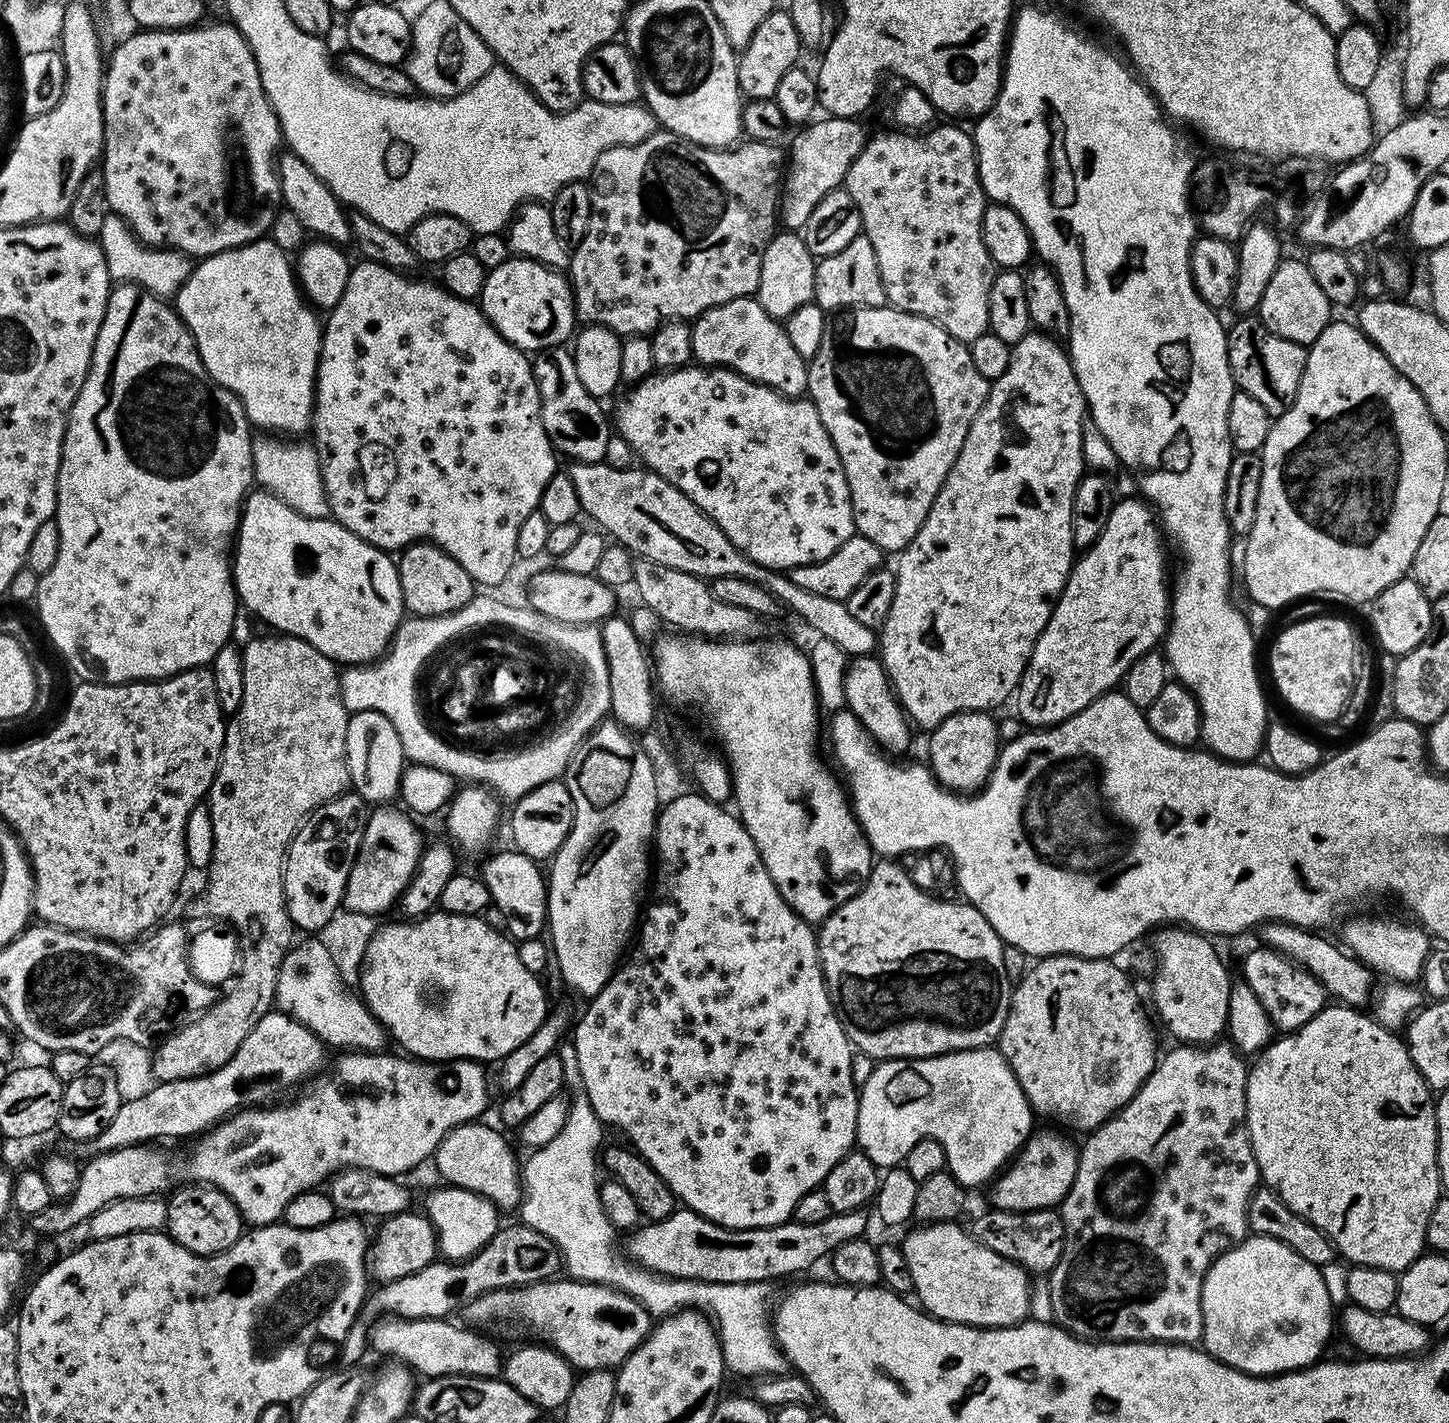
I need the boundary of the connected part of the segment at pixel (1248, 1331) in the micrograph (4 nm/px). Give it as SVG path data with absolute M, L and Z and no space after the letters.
M1252 1234L1230 1250L1223 1252L1210 1266L1210 1270L1202 1282L1202 1322L1204 1323L1202 1347L1214 1359L1221 1360L1223 1364L1229 1364L1230 1367L1251 1376L1279 1376L1281 1372L1297 1372L1299 1368L1309 1368L1325 1355L1325 1353L1323 1354L1324 1347L1327 1346L1328 1339L1332 1336L1332 1328L1334 1332L1334 1305L1326 1290L1326 1282L1322 1282L1320 1269L1315 1268L1310 1262L1306 1262L1306 1258L1302 1258L1302 1254L1294 1254L1294 1250L1290 1250L1290 1246L1286 1246L1274 1238Z

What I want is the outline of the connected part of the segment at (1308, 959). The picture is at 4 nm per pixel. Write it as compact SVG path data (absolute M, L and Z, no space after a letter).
M1282 920L1271 921L1259 929L1263 947L1272 948L1275 952L1281 952L1286 958L1314 974L1318 982L1323 986L1325 993L1332 996L1333 1001L1349 1008L1363 1009L1364 1003L1371 1001L1374 996L1372 990L1372 979L1374 973L1368 965L1349 954L1339 943L1331 944L1330 941L1316 930L1299 928L1296 924L1285 924Z

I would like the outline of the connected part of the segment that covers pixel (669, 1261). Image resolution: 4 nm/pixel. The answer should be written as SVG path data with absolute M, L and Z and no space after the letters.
M678 1208L666 1219L647 1223L635 1229L629 1236L627 1255L632 1262L649 1272L680 1280L710 1281L711 1284L755 1284L772 1282L774 1278L809 1271L817 1258L834 1252L848 1241L861 1239L867 1232L868 1215L863 1209L850 1212L835 1212L825 1222L798 1223L788 1221L772 1227L726 1228L720 1227L694 1211Z

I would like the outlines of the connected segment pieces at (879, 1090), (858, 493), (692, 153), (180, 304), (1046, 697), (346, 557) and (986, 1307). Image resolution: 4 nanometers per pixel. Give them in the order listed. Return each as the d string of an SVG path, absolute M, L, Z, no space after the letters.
M989 1046L987 1048L963 1048L961 1052L947 1052L941 1056L931 1056L930 1058L918 1058L917 1060L882 1060L873 1067L870 1078L866 1078L866 1082L859 1089L860 1105L858 1106L858 1126L856 1127L856 1142L859 1151L866 1154L866 1158L870 1158L870 1162L876 1164L877 1169L887 1170L895 1168L905 1158L906 1154L910 1154L910 1146L914 1146L923 1140L936 1140L942 1146L942 1150L946 1150L946 1158L948 1159L946 1168L951 1172L953 1178L958 1183L963 1184L965 1189L972 1190L979 1184L987 1185L989 1182L996 1180L1000 1176L1002 1169L1015 1157L1027 1142L1029 1136L1034 1132L1032 1120L1034 1121L1034 1113L1028 1104L1026 1094L1022 1090L1022 1086L1018 1082L1018 1078L1014 1078L1014 1070L1010 1070L1010 1066L1006 1062L1006 1058L1002 1058L999 1047Z
M885 306L883 308L854 308L841 311L833 315L827 321L827 328L821 340L821 346L812 356L808 366L808 391L807 395L812 405L818 410L818 418L822 418L822 426L826 426L826 434L830 434L830 442L834 442L834 450L838 450L838 458L842 462L842 470L846 474L846 482L850 486L850 498L852 499L852 513L856 523L856 532L859 535L870 538L874 546L878 546L886 554L899 554L903 552L910 542L922 530L926 518L930 514L930 506L934 506L934 498L942 490L958 454L962 450L962 442L966 442L966 434L978 418L978 410L988 397L990 382L978 374L974 367L974 358L970 358L968 345L956 340L942 326L938 326L933 320L927 320L921 316L915 316L909 312L899 312L898 309Z
M657 130L637 144L623 144L602 153L590 177L592 190L592 213L590 226L586 226L586 238L572 252L570 283L572 296L576 300L577 317L584 324L601 324L614 330L622 338L629 336L648 336L655 332L659 324L666 320L687 320L701 316L722 302L734 302L734 298L751 296L760 285L762 274L762 254L778 231L778 209L780 189L786 171L786 152L775 143L763 144L757 140L740 142L731 148L707 148L682 139L672 132Z
M261 238L243 244L241 248L231 248L225 252L219 252L213 256L205 256L193 267L192 273L186 278L186 282L176 291L174 307L180 320L188 329L196 343L198 354L214 382L218 382L226 390L230 390L242 402L244 413L248 416L248 423L268 434L304 434L312 426L312 411L316 408L316 371L320 361L320 347L324 330L321 317L317 309L306 299L294 271L293 261L289 253L283 252L271 238Z
M1117 499L1113 503L1110 510L1110 518L1106 518L1105 529L1102 530L1102 534L1098 534L1098 538L1089 548L1083 549L1075 557L1072 572L1068 576L1066 586L1060 591L1060 597L1052 605L1050 618L1046 622L1046 626L1042 630L1042 634L1030 654L1028 665L1020 679L1020 686L1014 693L1014 701L1016 700L1015 715L1029 729L1047 730L1053 724L1060 724L1064 720L1069 720L1071 716L1076 716L1086 706L1090 706L1090 702L1094 702L1098 697L1104 695L1104 693L1113 691L1123 681L1124 675L1128 673L1133 662L1138 658L1142 658L1142 654L1153 651L1163 641L1168 631L1168 622L1170 619L1170 572L1168 576L1168 560L1164 557L1164 544L1166 545L1166 540L1162 535L1162 528L1158 523L1155 511L1143 499L1135 499Z
M252 490L245 496L240 514L240 531L237 532L234 541L234 559L232 561L232 579L236 581L236 595L239 603L244 604L260 620L265 620L269 624L269 629L286 636L300 636L310 646L314 646L326 658L330 658L340 666L359 666L361 664L371 664L372 661L380 659L388 651L392 637L396 634L396 627L401 620L405 619L406 609L404 599L402 598L402 586L398 578L396 569L397 561L392 560L387 551L382 548L376 548L370 542L358 538L350 530L346 530L343 524L332 518L319 520L318 518L306 518L302 514L294 511L289 504L282 498L278 498L273 492L267 490Z
M956 1222L947 1224L925 1224L902 1240L906 1266L910 1266L910 1278L913 1282L912 1292L919 1307L929 1316L943 1320L945 1324L965 1324L971 1328L1009 1328L1029 1319L1031 1292L1030 1273L1022 1266L986 1250L975 1240L971 1231L960 1229Z

